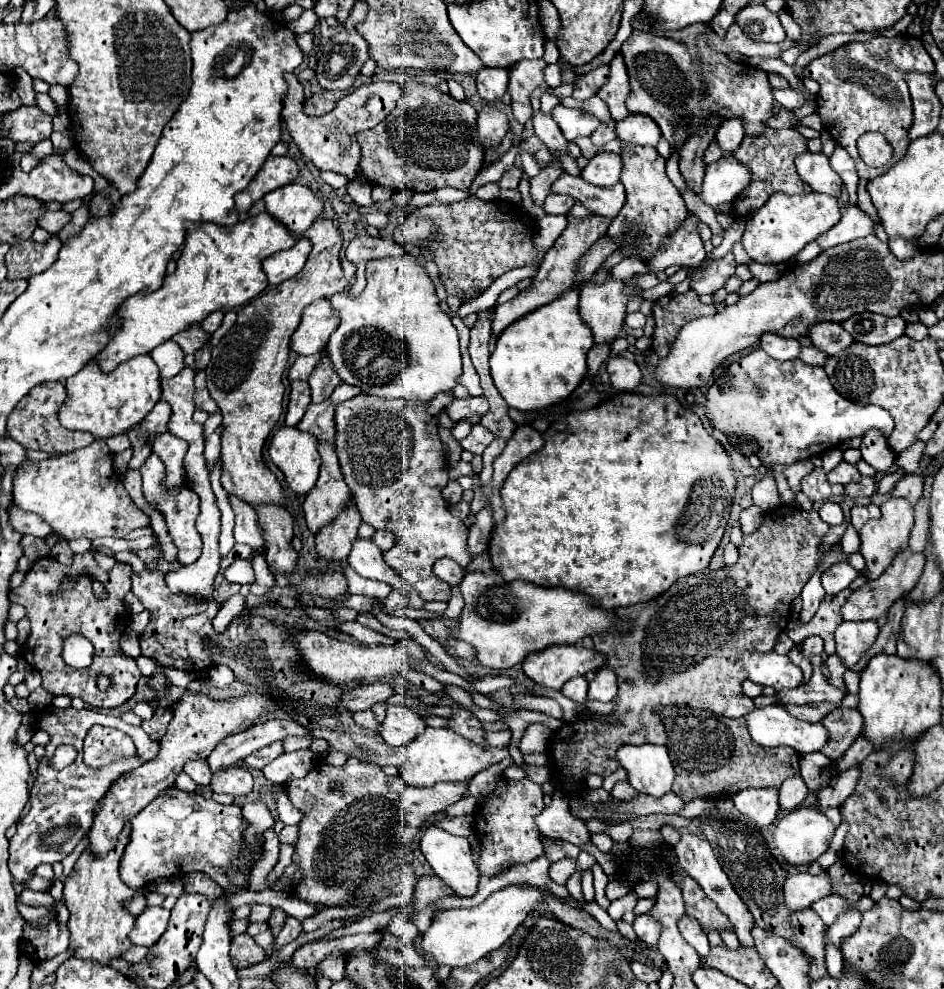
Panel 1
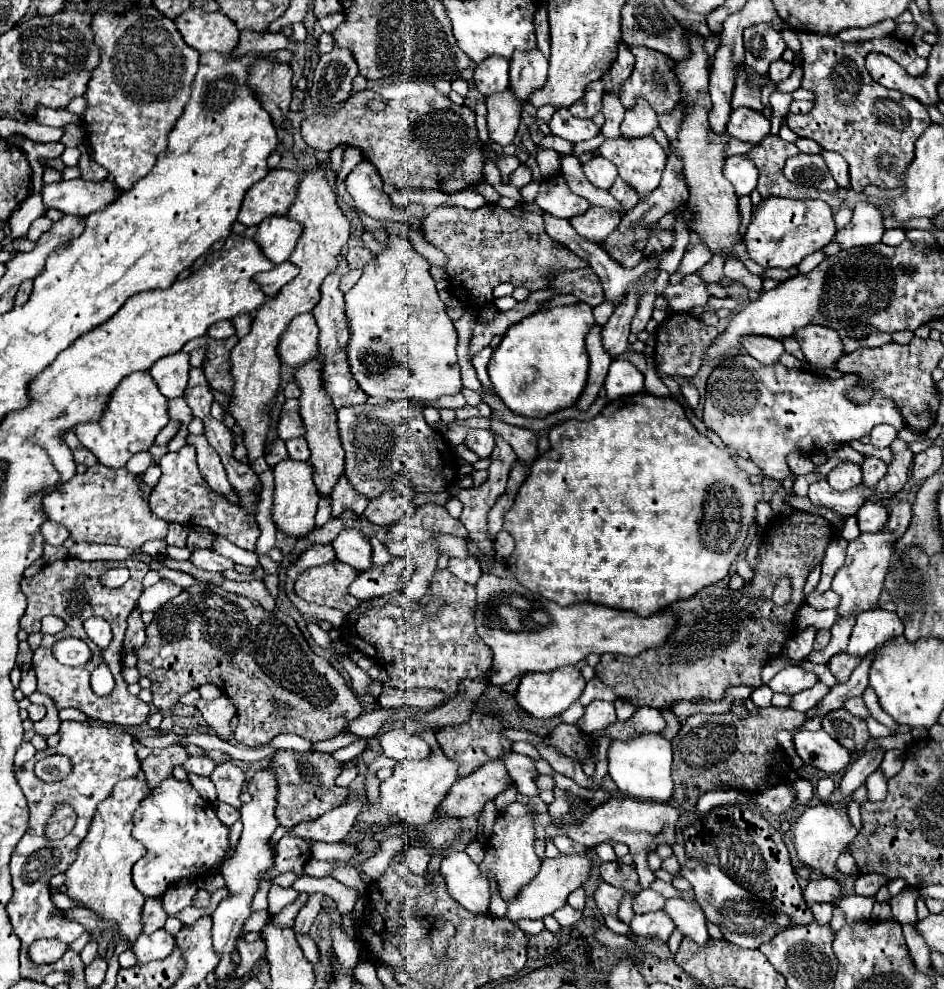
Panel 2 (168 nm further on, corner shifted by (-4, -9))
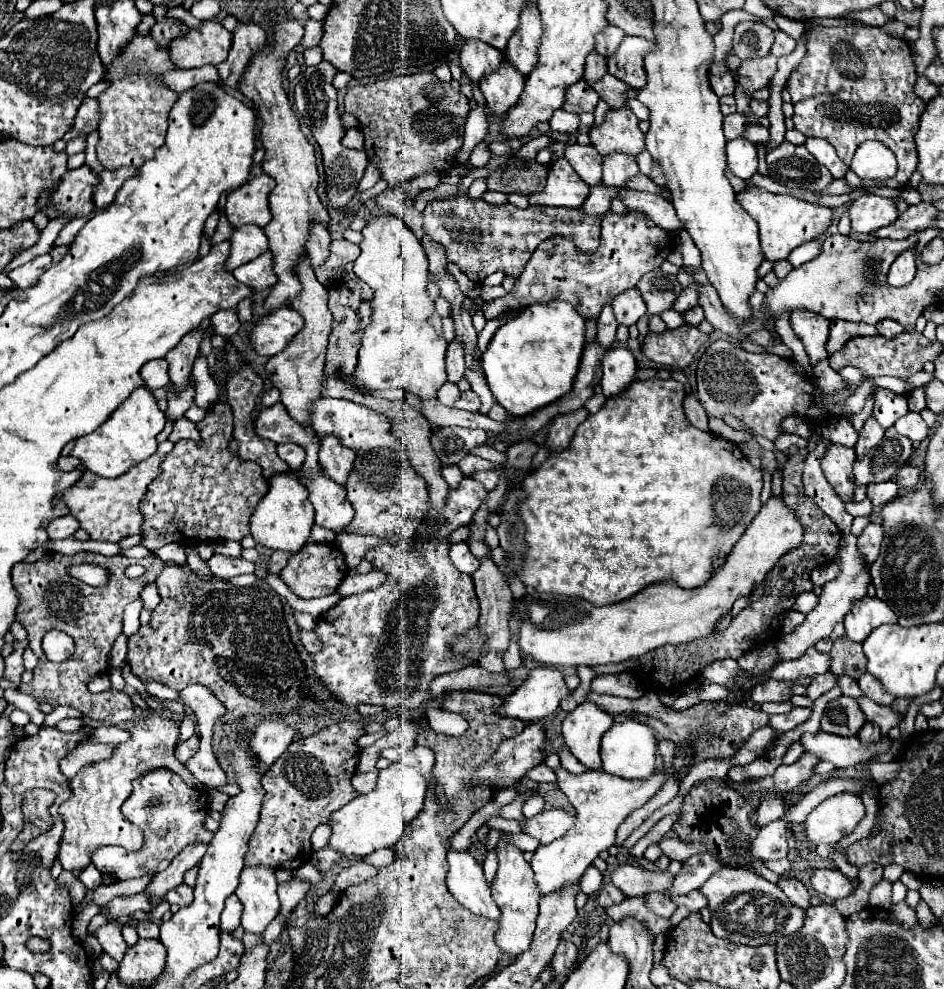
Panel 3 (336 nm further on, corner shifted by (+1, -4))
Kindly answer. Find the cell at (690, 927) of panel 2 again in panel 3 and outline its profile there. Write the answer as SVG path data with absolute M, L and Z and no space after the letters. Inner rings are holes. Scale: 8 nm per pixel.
M690 891L688 895L672 895L672 901L676 903L676 905L684 905L684 907L688 907L690 911L700 911L702 907L706 907L706 897L700 893L700 891Z

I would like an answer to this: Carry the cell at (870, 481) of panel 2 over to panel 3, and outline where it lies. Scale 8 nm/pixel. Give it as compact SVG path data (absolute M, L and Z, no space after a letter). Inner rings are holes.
M870 415L866 421L864 421L864 427L860 431L860 437L858 437L858 443L856 443L856 455L862 457L866 451L870 451L872 447L876 447L880 443L880 439L884 437L884 429L880 427L880 423Z

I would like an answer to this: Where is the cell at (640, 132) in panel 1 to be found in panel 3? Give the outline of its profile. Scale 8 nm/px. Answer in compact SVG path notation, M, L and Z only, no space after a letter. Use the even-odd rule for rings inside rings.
M606 73L602 79L594 81L592 87L596 89L596 93L610 105L610 107L622 107L626 103L624 93L630 89L626 83L620 83L620 79L612 77L610 73Z

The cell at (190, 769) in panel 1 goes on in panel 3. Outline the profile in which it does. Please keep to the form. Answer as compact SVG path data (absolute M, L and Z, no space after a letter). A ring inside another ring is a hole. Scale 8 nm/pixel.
M192 735L190 739L178 743L178 745L176 745L176 759L182 761L182 763L186 763L186 759L190 759L190 757L198 751L198 743L200 743L198 735Z

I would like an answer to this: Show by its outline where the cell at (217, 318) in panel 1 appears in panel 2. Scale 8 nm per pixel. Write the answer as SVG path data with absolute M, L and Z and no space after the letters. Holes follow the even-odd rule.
M221 320L221 322L213 324L213 328L209 328L207 334L211 338L229 338L229 336L235 334L235 328L233 328L233 324L229 320Z

